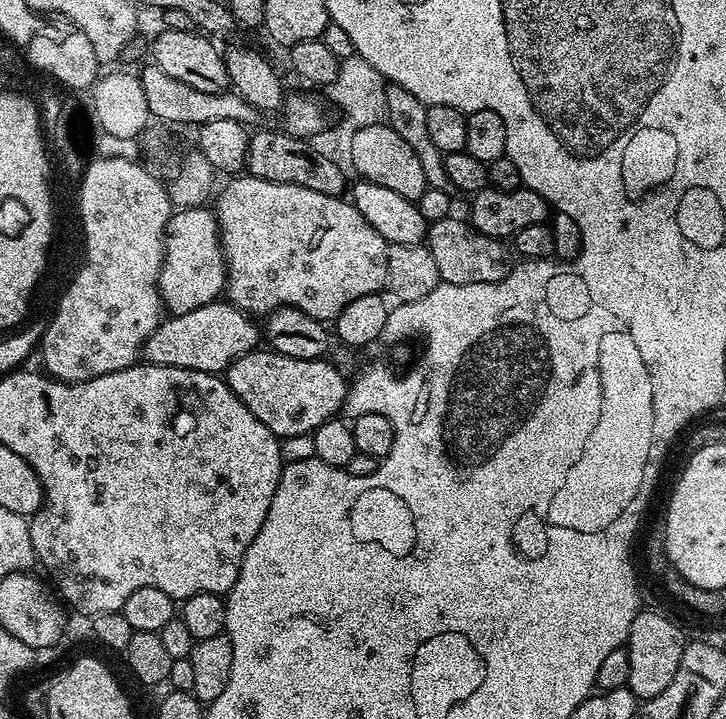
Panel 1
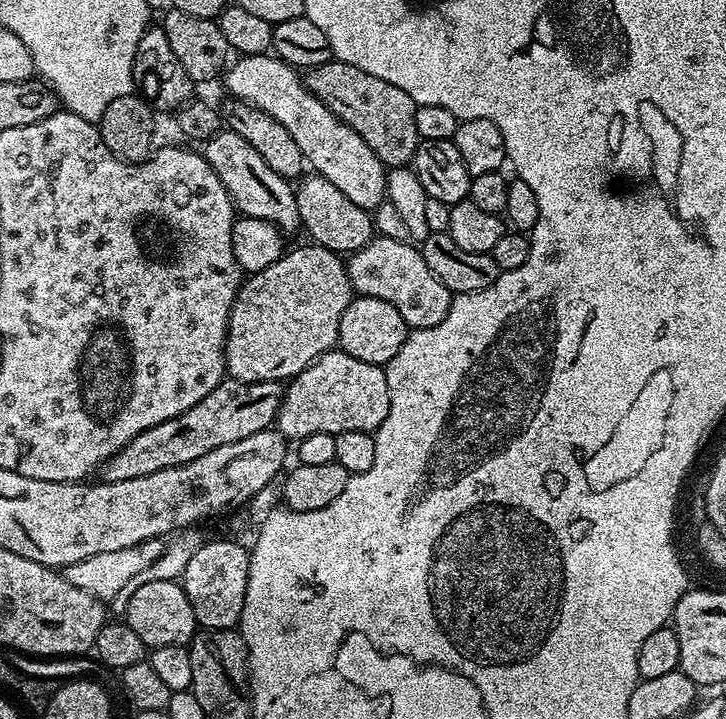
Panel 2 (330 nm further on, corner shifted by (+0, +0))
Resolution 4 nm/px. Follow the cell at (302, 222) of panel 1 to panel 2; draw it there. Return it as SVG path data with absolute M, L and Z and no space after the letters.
M377 235L364 248L351 253L346 263L353 293L390 302L409 329L438 326L446 318L454 294L434 278L415 243Z

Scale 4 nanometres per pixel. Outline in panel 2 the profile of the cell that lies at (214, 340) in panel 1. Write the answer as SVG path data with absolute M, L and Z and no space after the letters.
M313 242L305 248L285 251L266 270L251 273L241 283L236 301L232 303L228 319L228 333L224 339L224 366L227 375L243 384L279 380L287 382L310 366L323 352L333 351L338 344L338 322L342 322L342 310L354 298L352 283L348 277L347 263L337 253Z

